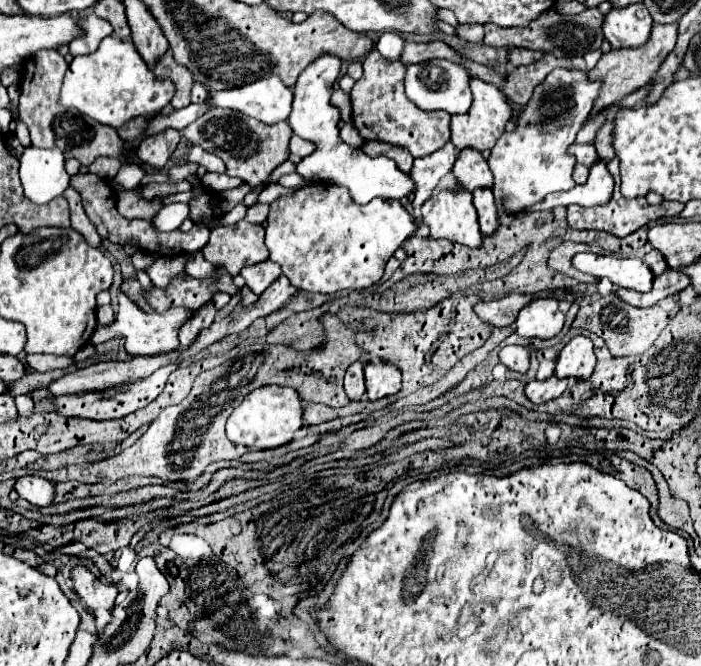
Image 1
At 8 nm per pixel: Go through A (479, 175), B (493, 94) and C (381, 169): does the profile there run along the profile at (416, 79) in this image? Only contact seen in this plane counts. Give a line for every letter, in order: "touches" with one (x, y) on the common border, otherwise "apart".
A: apart
B: touches (471, 99)
C: apart

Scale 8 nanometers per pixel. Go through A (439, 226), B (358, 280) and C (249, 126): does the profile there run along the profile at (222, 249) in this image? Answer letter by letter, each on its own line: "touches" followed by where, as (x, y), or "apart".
A: apart
B: touches (264, 242)
C: apart

